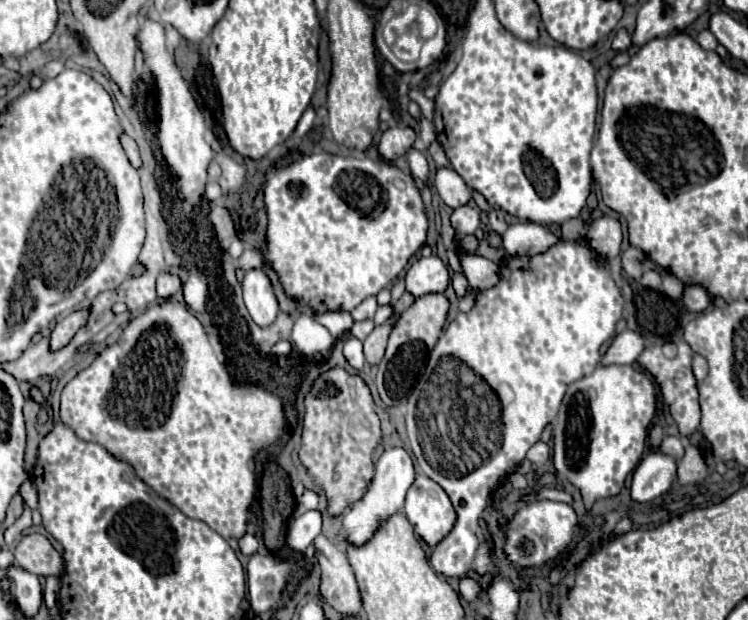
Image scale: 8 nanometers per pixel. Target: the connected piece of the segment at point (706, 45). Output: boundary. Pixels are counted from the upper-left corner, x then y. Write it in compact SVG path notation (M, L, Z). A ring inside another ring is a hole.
M703 29L703 31L697 35L697 43L699 43L703 49L707 49L707 51L713 51L713 49L717 47L717 39L715 39L715 35L713 35L709 29Z

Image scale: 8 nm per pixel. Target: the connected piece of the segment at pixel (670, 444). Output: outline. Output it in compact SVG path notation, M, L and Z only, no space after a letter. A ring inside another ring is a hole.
M669 435L669 437L665 437L665 439L661 441L659 451L661 451L661 453L665 453L665 455L671 455L671 457L681 459L681 457L683 457L683 443L681 443L681 439L679 439L679 437Z

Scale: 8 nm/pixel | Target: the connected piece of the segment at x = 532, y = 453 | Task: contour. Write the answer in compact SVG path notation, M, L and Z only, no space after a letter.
M537 441L529 451L527 451L527 459L531 463L545 463L549 459L549 445L545 441Z

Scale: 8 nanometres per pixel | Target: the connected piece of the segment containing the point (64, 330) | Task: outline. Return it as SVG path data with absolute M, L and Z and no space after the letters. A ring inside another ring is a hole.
M89 307L77 309L77 311L69 313L67 317L63 317L63 319L55 325L55 329L53 329L53 333L51 333L51 347L53 347L53 349L65 347L65 345L71 341L71 337L87 323L87 319L89 319Z

